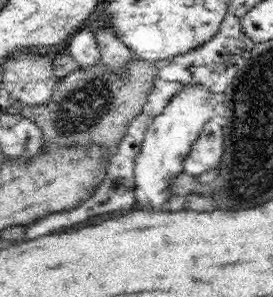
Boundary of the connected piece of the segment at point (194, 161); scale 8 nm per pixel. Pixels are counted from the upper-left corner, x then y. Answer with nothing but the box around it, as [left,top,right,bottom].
[182,118,223,177]

